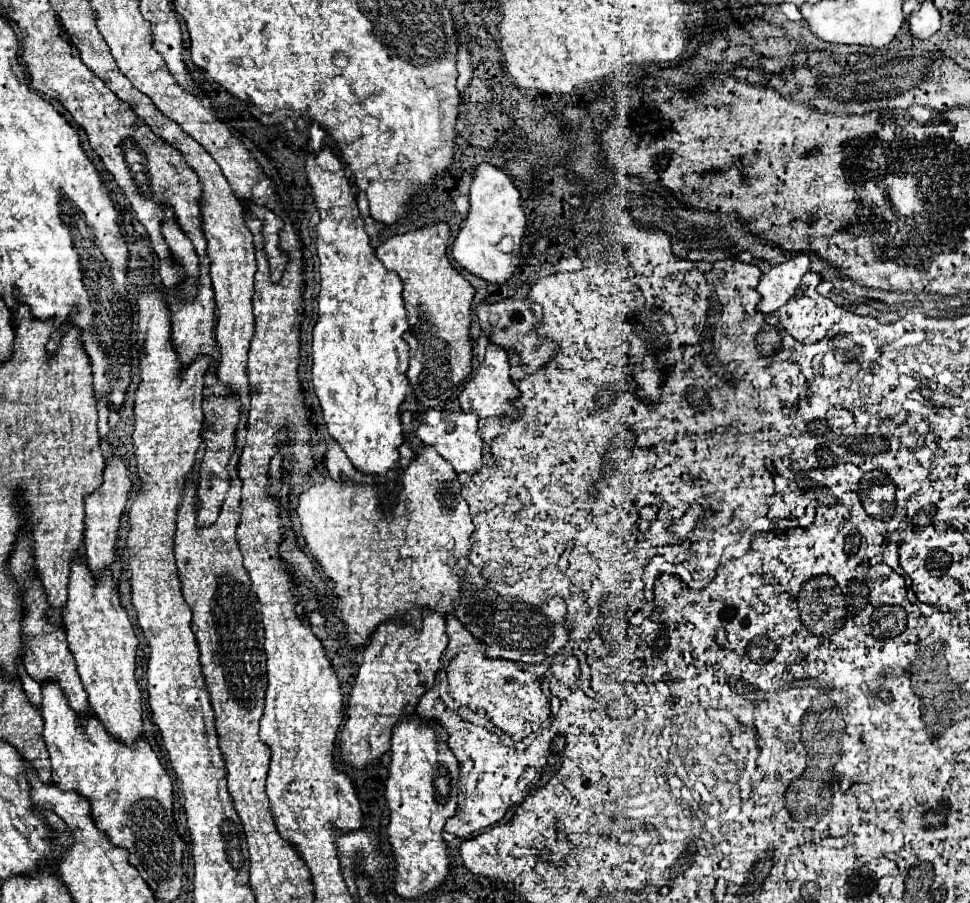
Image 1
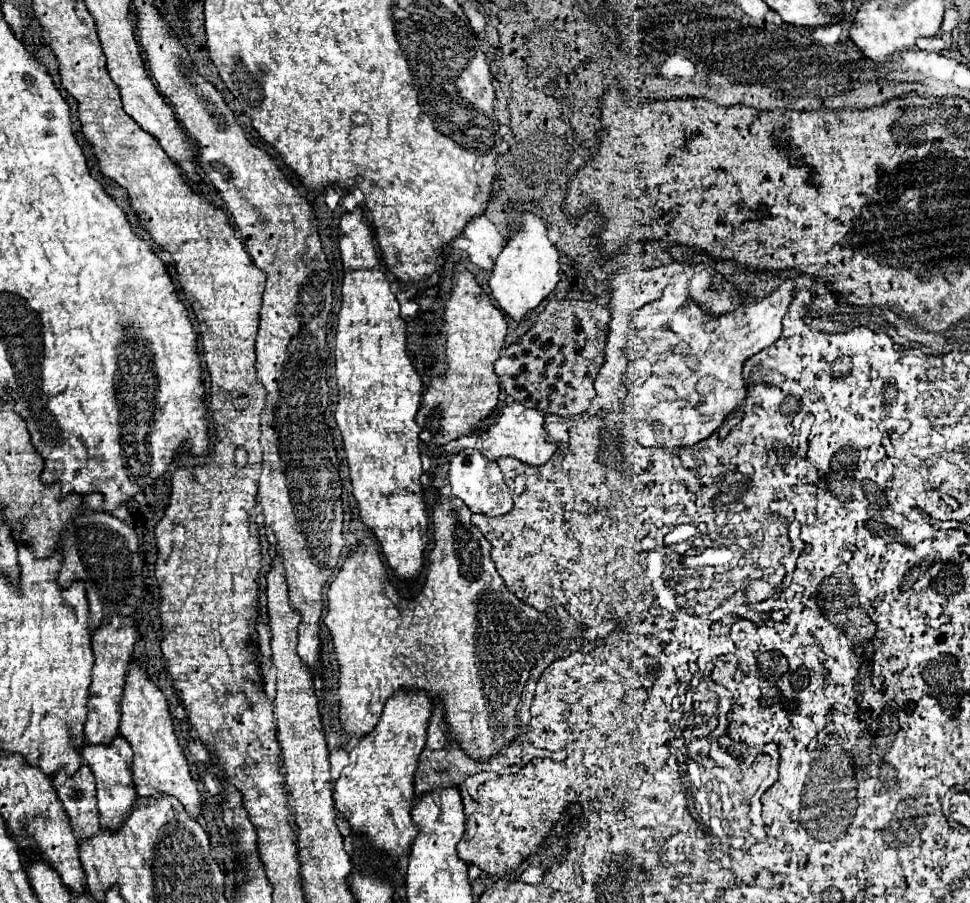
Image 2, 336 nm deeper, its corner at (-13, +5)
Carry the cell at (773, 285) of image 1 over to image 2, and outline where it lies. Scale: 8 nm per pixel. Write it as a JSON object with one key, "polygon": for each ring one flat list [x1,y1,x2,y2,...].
{"polygon":[[785,280,769,298,765,296,759,302,739,306,733,312,719,316,711,314,709,310,703,310,687,292,673,290,665,290,659,300,641,306,639,312,631,318,627,334,625,348,627,370,623,374,623,382,629,394,627,398,623,398,625,399,625,410,624,406,621,410,623,430,631,430,631,436,645,448,693,446,715,434,727,420,727,416,739,404,743,404,747,396,747,388,741,378,745,360,759,354,775,340,779,340,783,314,787,312,787,306,793,300,793,286,795,286,793,280]]}

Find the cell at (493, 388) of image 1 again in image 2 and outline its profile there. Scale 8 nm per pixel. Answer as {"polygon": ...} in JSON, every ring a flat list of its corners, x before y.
{"polygon":[[511,402,495,420,495,424,491,424,487,430,483,430,479,434,479,442,477,442,477,450,487,458,487,460,499,460,499,458,517,458,523,464,529,466,543,466,547,464,547,460,555,454,557,444,547,440,547,432,543,428,543,414,539,410,531,410,525,408,519,402]]}

